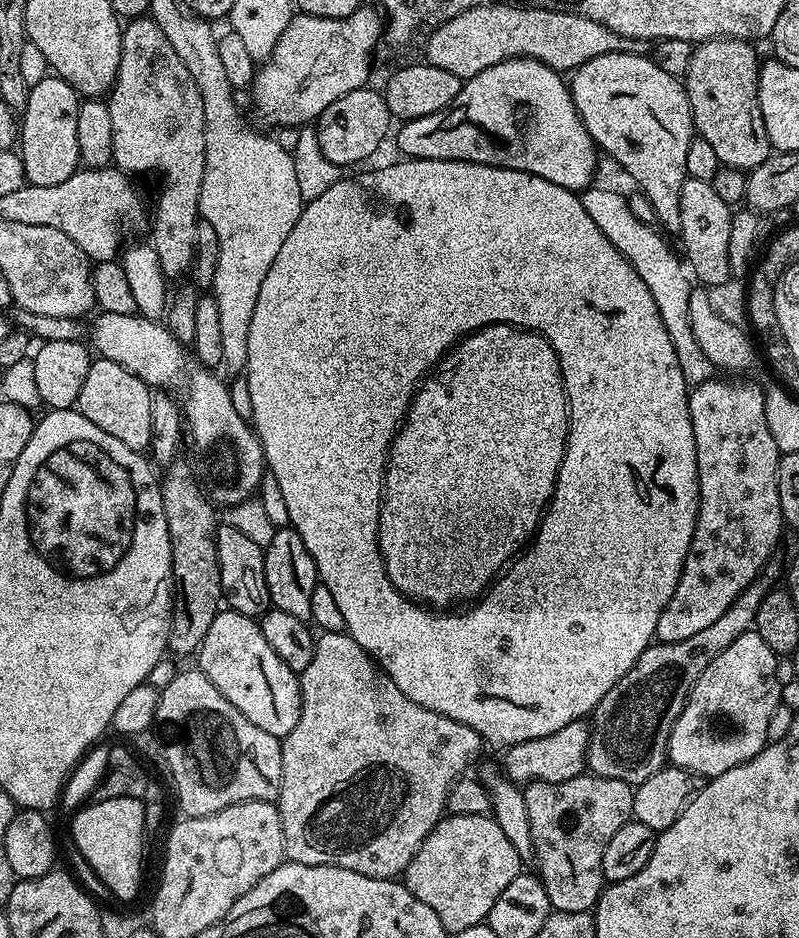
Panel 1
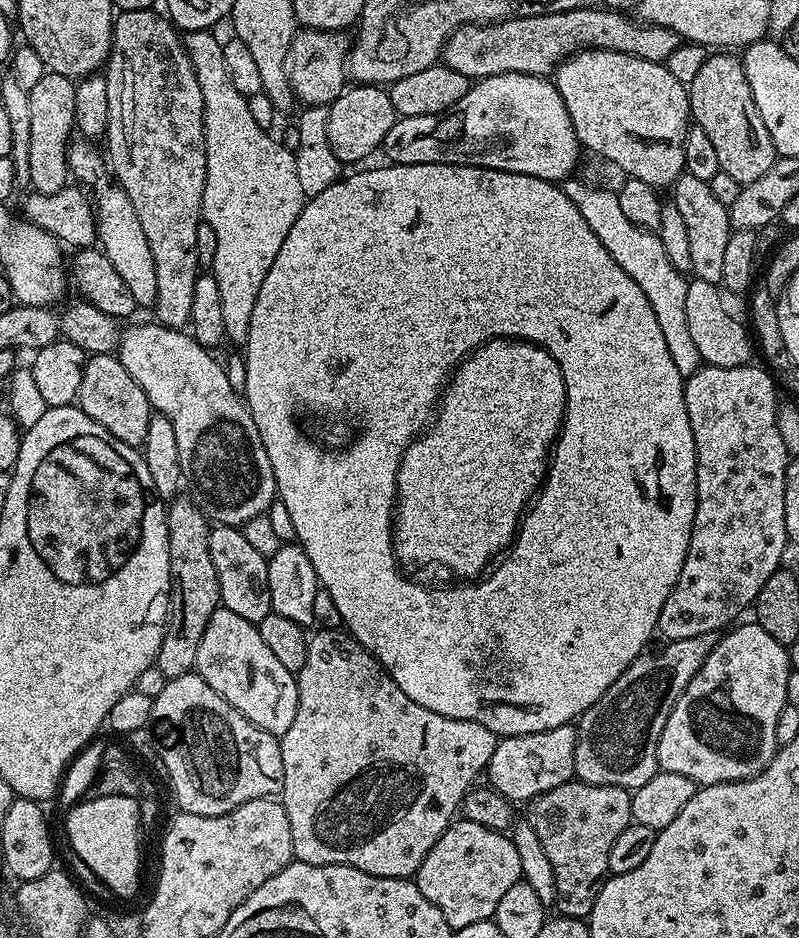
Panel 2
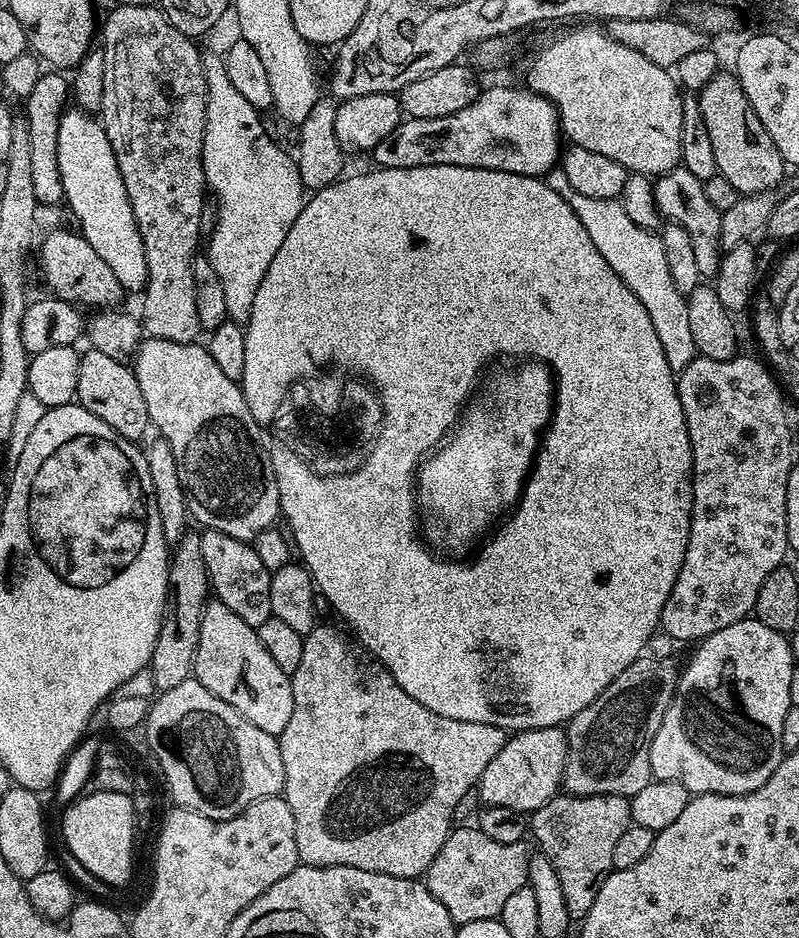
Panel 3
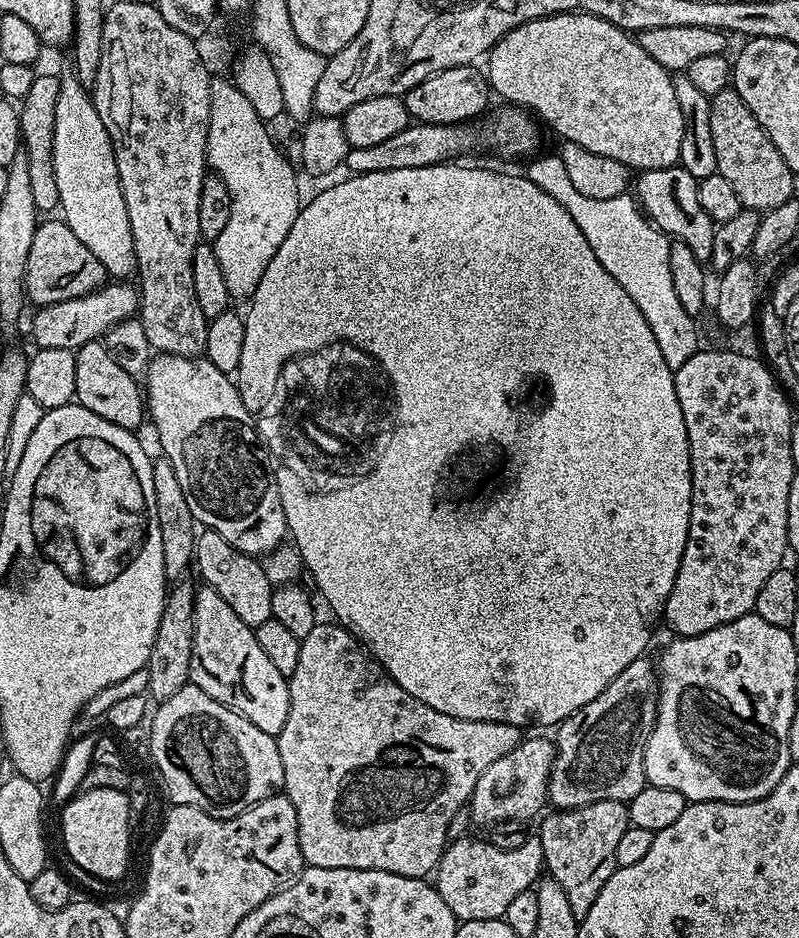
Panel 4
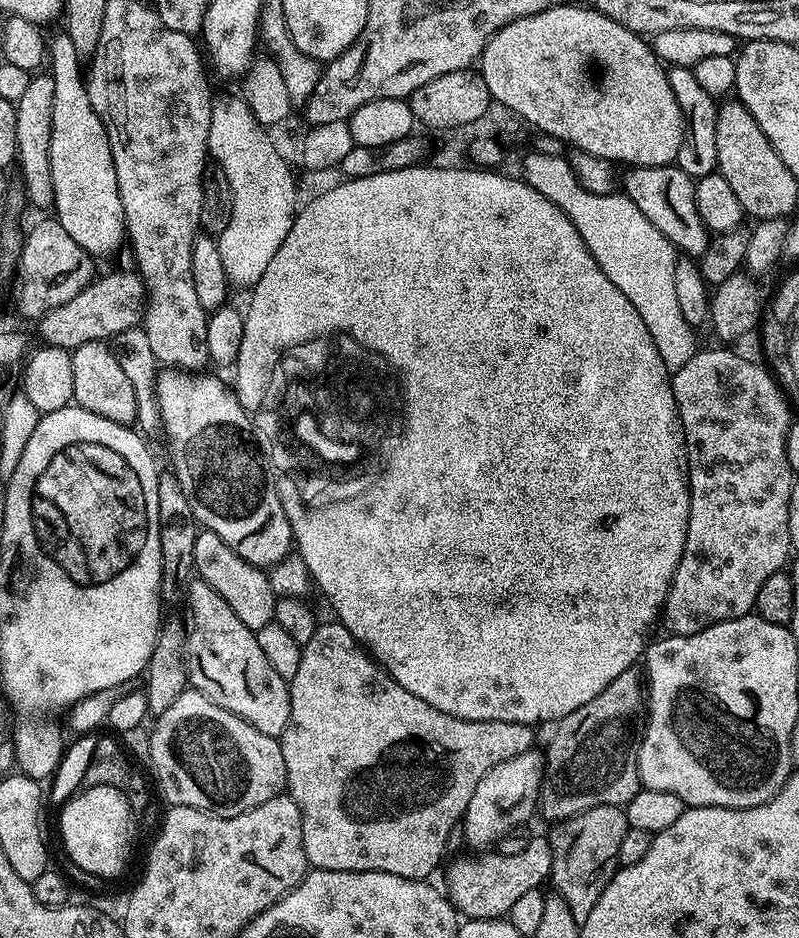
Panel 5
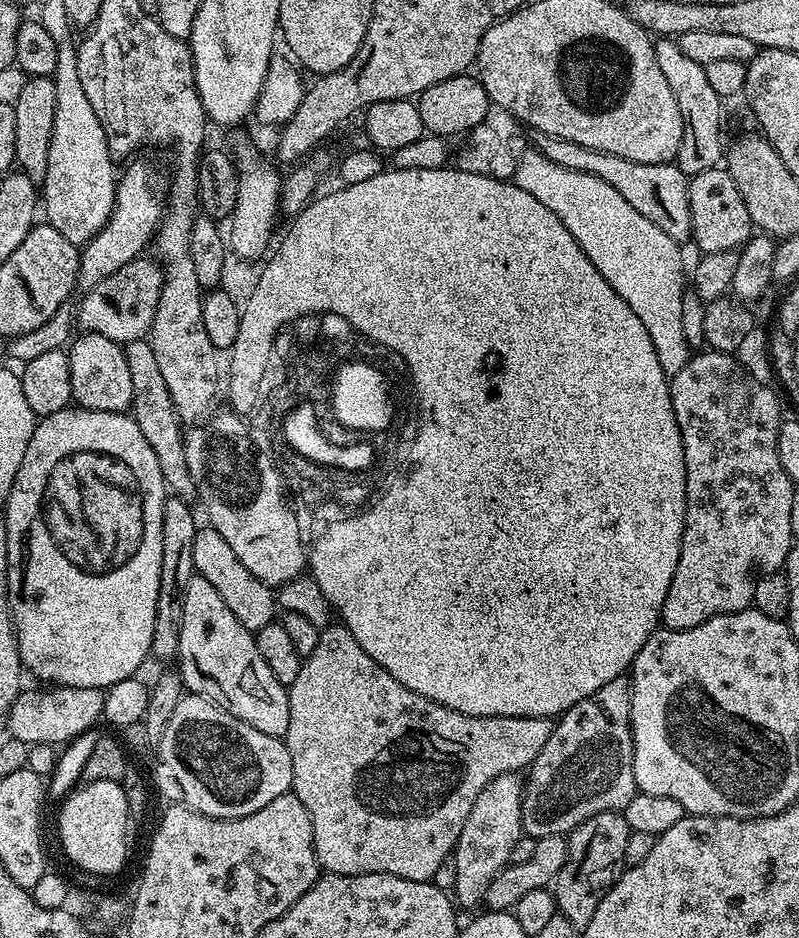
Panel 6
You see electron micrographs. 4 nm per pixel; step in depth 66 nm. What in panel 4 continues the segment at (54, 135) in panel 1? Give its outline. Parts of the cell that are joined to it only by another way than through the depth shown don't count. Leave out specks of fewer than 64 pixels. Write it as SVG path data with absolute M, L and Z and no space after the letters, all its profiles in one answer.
M38 74L34 78L34 86L30 86L30 94L26 94L19 105L20 143L30 166L30 191L34 197L34 206L40 214L55 213L60 206L58 178L54 178L54 109L58 106L59 89L59 75Z

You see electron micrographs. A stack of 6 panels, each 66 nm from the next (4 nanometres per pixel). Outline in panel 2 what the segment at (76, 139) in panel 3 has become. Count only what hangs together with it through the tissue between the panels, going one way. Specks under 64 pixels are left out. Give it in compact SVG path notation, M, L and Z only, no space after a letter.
M73 139L68 146L68 171L75 179L77 176L81 180L77 181L94 197L96 235L100 251L106 254L106 258L110 258L114 270L122 274L130 294L134 294L137 309L151 309L158 294L158 282L154 275L154 254L150 254L150 245L146 243L142 222L138 222L138 210L134 210L126 190L110 175L105 153L101 149L99 152L96 147L93 141Z

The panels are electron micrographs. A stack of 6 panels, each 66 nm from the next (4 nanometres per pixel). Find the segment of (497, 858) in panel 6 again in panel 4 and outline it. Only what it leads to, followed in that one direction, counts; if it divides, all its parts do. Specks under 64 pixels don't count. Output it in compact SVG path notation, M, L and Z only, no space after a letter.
M532 736L529 740L528 737L521 739L520 744L514 746L510 754L498 758L498 762L490 762L490 766L486 766L486 774L478 778L478 786L474 786L472 791L470 809L473 822L495 826L507 820L528 822L531 816L539 817L546 808L548 779L555 757L556 745L551 739Z

